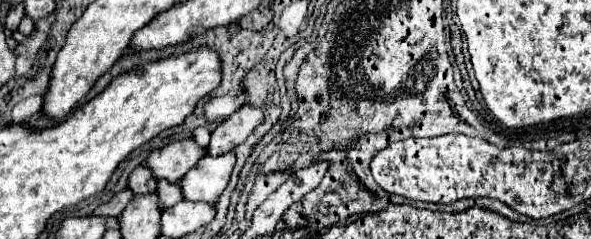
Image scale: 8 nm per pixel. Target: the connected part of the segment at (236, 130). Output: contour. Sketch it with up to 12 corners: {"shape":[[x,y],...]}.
{"shape":[[242,106],[212,132],[208,154],[242,144],[264,122],[262,108]]}

